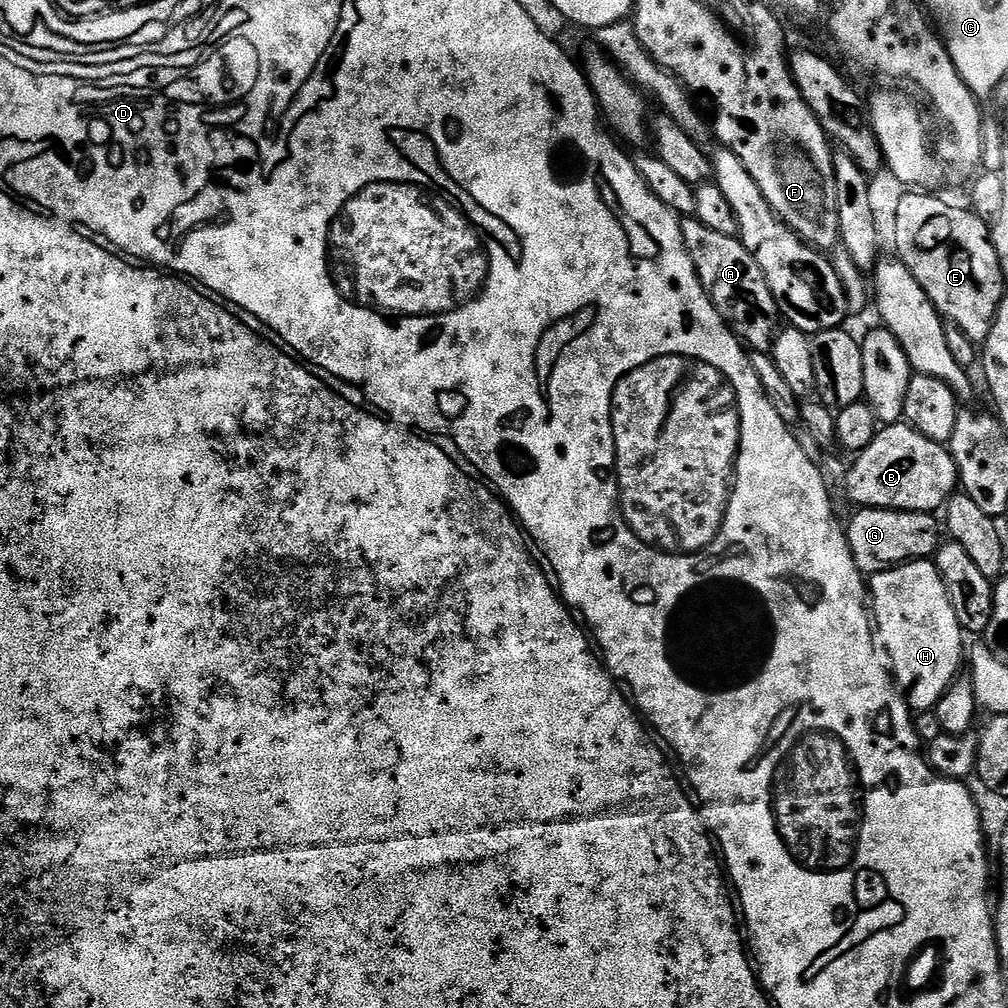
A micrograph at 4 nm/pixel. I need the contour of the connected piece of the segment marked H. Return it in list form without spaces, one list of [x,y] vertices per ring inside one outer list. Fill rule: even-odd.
[[[931,559],[909,560],[907,564],[898,564],[871,577],[870,606],[874,608],[872,616],[879,643],[881,640],[884,646],[883,655],[890,665],[897,689],[907,699],[909,709],[913,713],[935,709],[936,700],[942,698],[952,681],[961,675],[960,663],[966,660],[966,633],[954,614],[954,606],[950,606],[946,586],[935,563]]]

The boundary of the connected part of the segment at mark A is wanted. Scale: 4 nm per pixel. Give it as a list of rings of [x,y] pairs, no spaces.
[[[681,219],[680,229],[686,250],[690,254],[690,262],[694,262],[694,270],[700,279],[700,285],[707,290],[724,323],[749,349],[768,352],[781,327],[782,317],[774,302],[774,294],[770,294],[766,274],[762,274],[762,266],[754,262],[750,250],[746,250],[740,239],[736,236],[718,234],[701,220]]]

